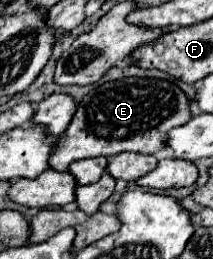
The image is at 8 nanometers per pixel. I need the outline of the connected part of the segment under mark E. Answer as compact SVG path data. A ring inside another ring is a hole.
M123 78L93 88L77 104L71 124L55 142L49 156L49 168L65 172L75 160L113 156L121 152L155 154L163 148L163 138L175 126L191 118L187 96L169 80L157 78Z

